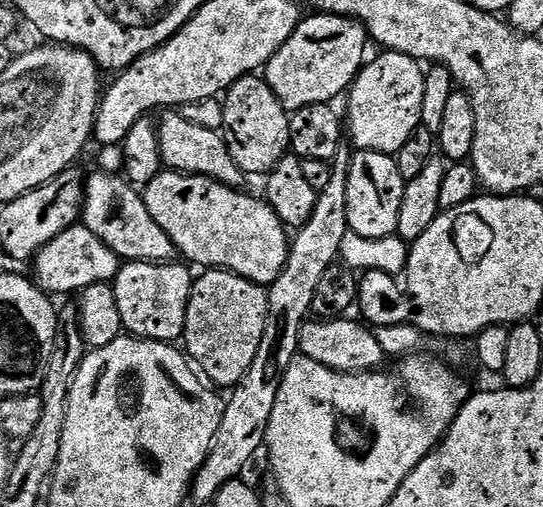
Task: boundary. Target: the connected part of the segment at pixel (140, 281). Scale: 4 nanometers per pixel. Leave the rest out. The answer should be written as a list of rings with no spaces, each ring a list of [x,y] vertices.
[[[124,262],[114,281],[118,311],[131,335],[141,340],[176,342],[183,337],[188,299],[192,293],[193,273],[188,273],[180,262],[151,264],[150,262]]]

